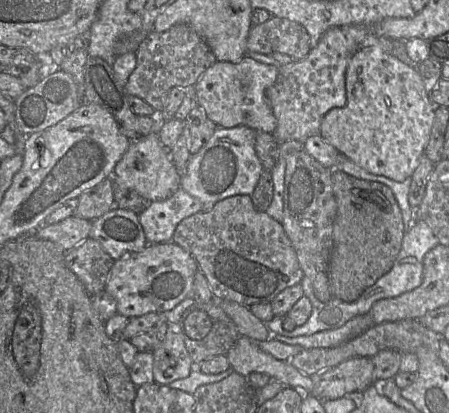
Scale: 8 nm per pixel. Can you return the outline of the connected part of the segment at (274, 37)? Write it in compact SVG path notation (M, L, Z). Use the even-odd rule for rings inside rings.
M275 16L251 26L247 39L247 51L266 55L282 53L294 61L304 59L310 50L310 36L301 24Z

